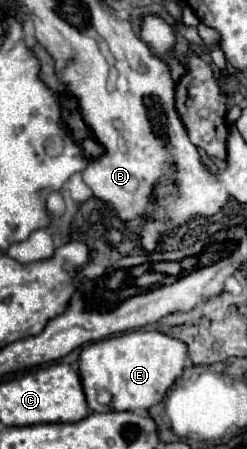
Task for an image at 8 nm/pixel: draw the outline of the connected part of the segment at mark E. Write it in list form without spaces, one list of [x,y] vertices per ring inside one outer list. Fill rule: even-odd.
[[[129,331],[85,345],[79,353],[79,377],[87,405],[93,411],[147,411],[151,405],[159,403],[175,379],[181,377],[185,359],[187,345],[159,331]],[[103,389],[113,395],[109,407],[97,403],[97,393]]]

